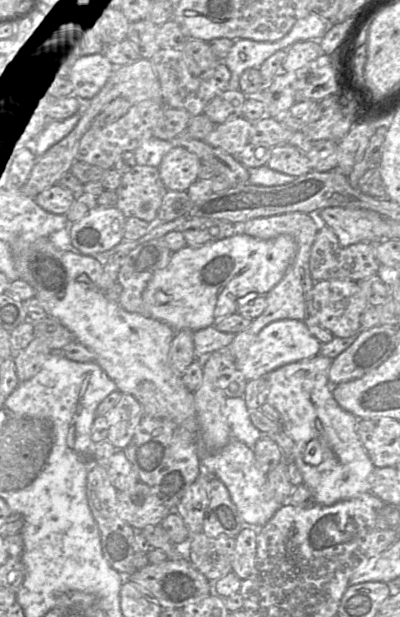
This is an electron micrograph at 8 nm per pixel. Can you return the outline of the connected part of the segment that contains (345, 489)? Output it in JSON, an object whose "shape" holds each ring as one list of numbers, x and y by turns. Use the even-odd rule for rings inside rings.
{"shape":[[317,355,279,367,265,377,268,382,266,404,279,412,280,424,294,441,294,463,302,473,303,484,312,491,317,503,325,506,368,493,370,476,375,469,356,432,358,418,342,409,333,397,333,385,329,381,332,360]]}

